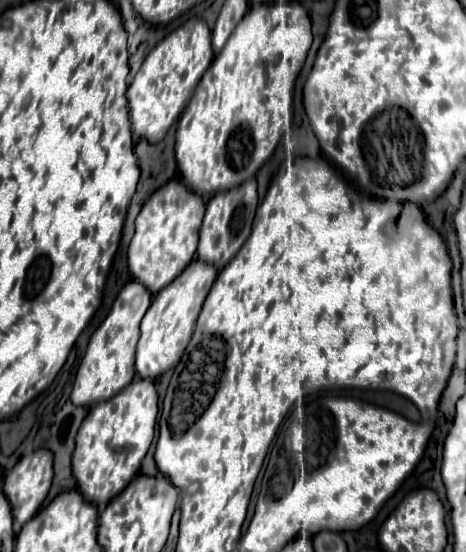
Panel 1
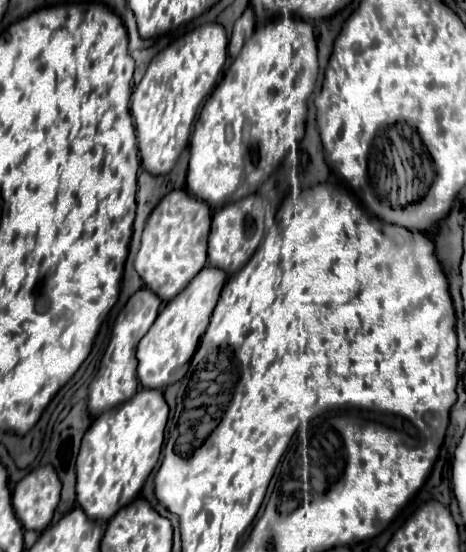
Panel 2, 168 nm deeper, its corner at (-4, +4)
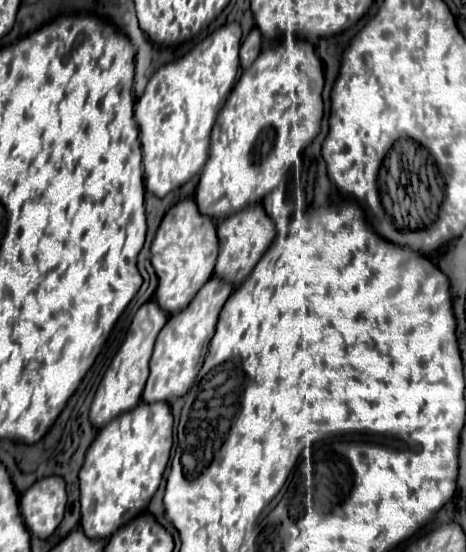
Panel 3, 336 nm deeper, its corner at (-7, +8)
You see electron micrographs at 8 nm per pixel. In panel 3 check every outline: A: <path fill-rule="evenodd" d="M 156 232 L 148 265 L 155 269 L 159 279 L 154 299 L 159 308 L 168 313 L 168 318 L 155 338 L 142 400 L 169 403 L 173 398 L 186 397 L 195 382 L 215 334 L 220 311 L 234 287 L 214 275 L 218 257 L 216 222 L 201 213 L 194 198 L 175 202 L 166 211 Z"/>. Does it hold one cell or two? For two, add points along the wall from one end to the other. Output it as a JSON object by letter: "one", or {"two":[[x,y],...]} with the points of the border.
{"A":{"two":[[213,275],[196,291],[185,306],[168,315]]}}

